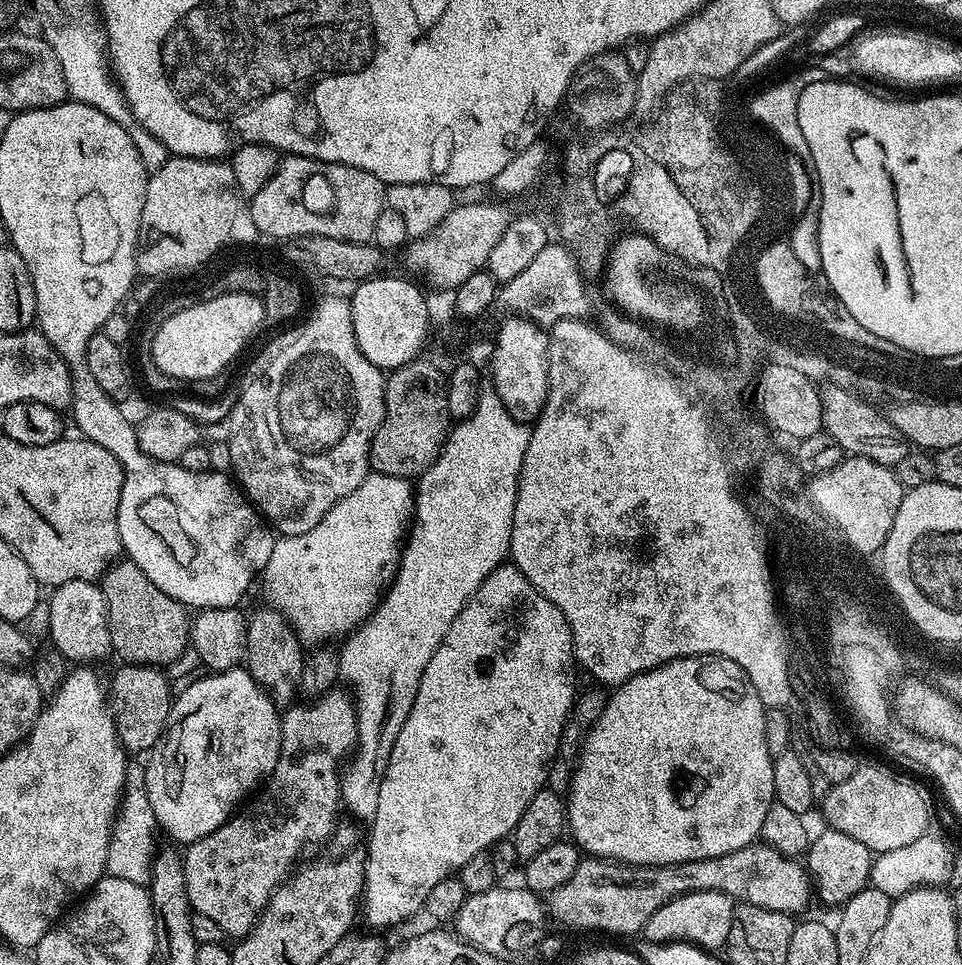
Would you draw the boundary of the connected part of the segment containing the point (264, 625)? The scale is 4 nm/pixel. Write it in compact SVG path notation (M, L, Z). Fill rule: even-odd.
M269 607L260 608L253 616L247 617L246 667L256 683L272 697L274 703L278 706L288 706L297 699L300 692L300 679L306 659L305 645L296 635L289 617L275 607Z

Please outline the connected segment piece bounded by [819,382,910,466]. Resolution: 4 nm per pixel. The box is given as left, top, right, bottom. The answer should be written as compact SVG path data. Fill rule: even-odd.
M839 382L825 383L820 391L820 406L822 408L822 422L824 423L823 431L830 434L830 438L834 438L834 442L838 442L838 446L842 446L845 454L853 456L865 456L868 460L873 460L879 464L887 464L895 466L898 462L902 462L902 458L910 451L910 445L904 439L904 435L892 424L891 419L879 416L873 405L867 399L855 396L852 392L842 390Z

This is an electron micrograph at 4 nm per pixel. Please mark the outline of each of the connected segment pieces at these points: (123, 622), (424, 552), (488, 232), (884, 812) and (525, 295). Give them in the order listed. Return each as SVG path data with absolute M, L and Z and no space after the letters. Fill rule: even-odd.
M120 558L109 567L99 581L106 598L108 629L112 652L121 656L124 664L169 666L190 648L190 612L170 594L162 594L136 563Z
M495 390L481 391L474 410L449 431L448 440L438 458L415 481L414 519L410 524L410 535L402 548L396 575L392 577L392 583L388 585L371 616L338 648L340 675L353 684L351 687L356 701L357 756L350 772L347 771L336 779L332 827L320 839L305 839L306 870L322 870L334 862L358 862L360 872L365 874L368 834L376 820L378 790L390 762L390 750L394 750L394 742L398 742L398 730L402 730L414 706L418 682L422 682L422 670L426 670L426 662L434 658L434 650L438 650L454 618L458 618L468 599L480 589L491 572L509 559L512 550L510 534L514 526L514 502L518 498L520 471L526 458L529 435L529 425L512 416Z
M496 202L500 204L462 204L457 203L453 207L448 217L434 229L434 231L421 239L417 239L411 245L412 248L412 264L416 268L421 268L434 283L442 288L454 290L462 282L466 282L466 278L470 278L470 274L481 271L487 265L490 254L494 250L494 246L498 246L498 238L502 238L502 234L506 234L506 230L512 224L514 212L507 208L507 203Z
M861 763L859 768L854 770L854 774L847 778L846 781L838 782L831 785L827 793L822 796L822 804L824 802L824 816L828 819L826 822L828 828L838 830L842 834L850 834L850 838L855 838L856 841L862 842L862 846L866 846L874 854L881 852L889 852L890 850L898 850L901 846L910 846L910 842L914 842L917 838L929 835L932 824L932 796L915 780L912 776L907 776L904 772L895 772L892 768L887 768L884 764L866 764Z
M550 242L530 262L522 274L510 278L499 289L499 307L509 308L519 314L525 321L536 326L551 326L559 320L575 320L587 317L588 289L585 280L580 275L580 268L575 256L563 243Z

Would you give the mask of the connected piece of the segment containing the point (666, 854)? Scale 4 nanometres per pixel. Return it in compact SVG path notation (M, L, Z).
M684 656L680 660L671 660L658 668L651 668L632 676L611 693L603 714L583 742L576 774L572 778L572 793L567 793L567 827L571 839L589 857L606 860L619 860L621 864L645 864L653 868L659 864L685 864L695 860L719 858L734 850L742 850L759 837L762 822L766 822L766 810L774 803L774 757L766 746L766 722L764 703L758 698L758 690L750 678L734 662L721 656Z

